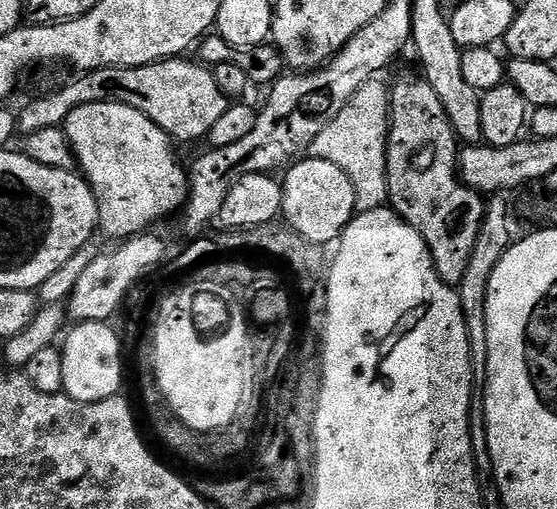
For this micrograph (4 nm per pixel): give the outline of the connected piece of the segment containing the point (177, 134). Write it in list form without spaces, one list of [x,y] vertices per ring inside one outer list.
[[[167,59],[144,67],[83,72],[71,85],[28,102],[17,114],[17,132],[25,135],[44,131],[44,127],[62,127],[76,107],[84,107],[88,103],[119,101],[148,115],[148,119],[169,133],[175,142],[209,138],[212,126],[220,120],[220,115],[224,115],[228,98],[224,91],[220,91],[213,72],[207,66],[197,60],[186,60]]]

